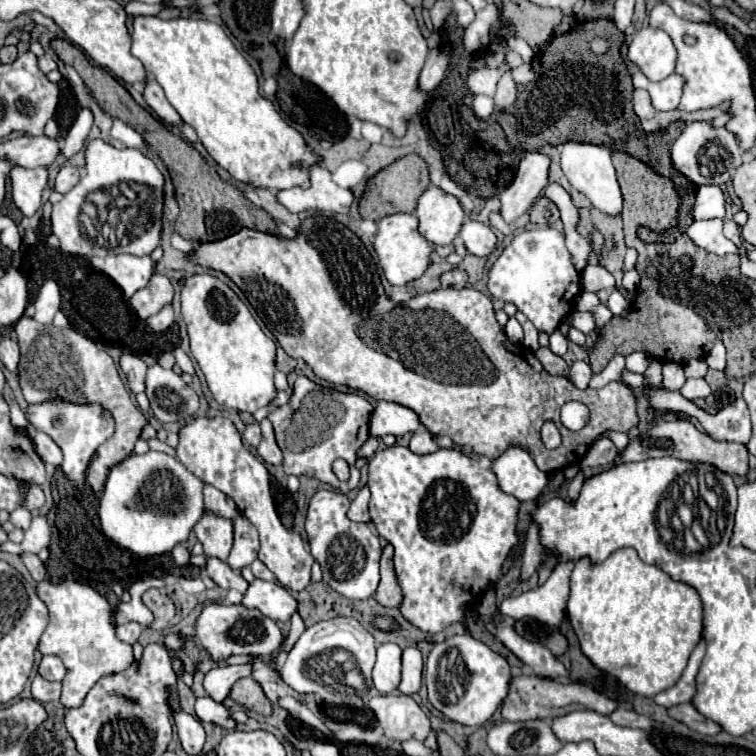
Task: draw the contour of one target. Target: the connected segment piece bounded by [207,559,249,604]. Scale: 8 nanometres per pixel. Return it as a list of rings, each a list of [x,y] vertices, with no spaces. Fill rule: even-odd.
[[[207,559],[207,573],[209,577],[223,589],[228,589],[228,593],[222,604],[240,604],[249,583],[241,577],[239,571],[231,569],[227,563],[219,559]]]

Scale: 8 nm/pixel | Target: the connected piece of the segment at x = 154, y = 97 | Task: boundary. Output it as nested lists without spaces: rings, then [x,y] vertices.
[[[147,75],[147,81],[143,85],[143,97],[145,97],[145,103],[165,121],[165,123],[171,123],[171,125],[181,125],[181,117],[179,113],[169,105],[163,89],[159,87],[159,83],[155,81],[153,75]]]

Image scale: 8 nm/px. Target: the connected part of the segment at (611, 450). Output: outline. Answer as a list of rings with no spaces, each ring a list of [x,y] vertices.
[[[609,437],[599,439],[589,451],[587,455],[581,459],[581,469],[591,469],[591,471],[599,471],[605,469],[613,463],[613,459],[617,457],[617,447],[613,445],[613,441]]]

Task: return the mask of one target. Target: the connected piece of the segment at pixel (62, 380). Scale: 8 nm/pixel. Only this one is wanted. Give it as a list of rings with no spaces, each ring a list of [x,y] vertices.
[[[21,317],[15,323],[15,333],[21,347],[21,363],[17,377],[23,397],[29,405],[61,399],[69,403],[99,403],[111,413],[115,421],[115,433],[99,447],[87,469],[87,485],[95,493],[101,493],[111,467],[115,467],[115,463],[121,463],[127,455],[133,453],[133,445],[139,439],[141,429],[147,425],[147,419],[143,417],[139,407],[133,405],[113,359],[105,351],[97,349],[97,345],[89,337],[77,333],[71,327],[45,327],[29,317]]]

